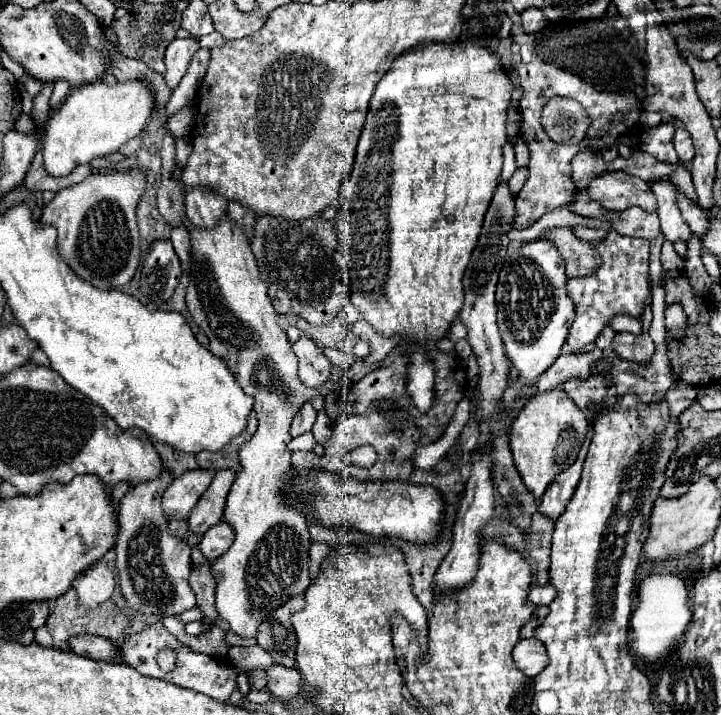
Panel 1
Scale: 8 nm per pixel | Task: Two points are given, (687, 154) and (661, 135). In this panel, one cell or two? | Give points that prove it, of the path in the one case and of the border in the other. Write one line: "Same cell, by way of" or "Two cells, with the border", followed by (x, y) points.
Two cells, with the border (677, 128), (677, 130), (675, 131), (675, 135), (673, 135), (673, 145), (676, 149), (679, 158), (679, 163)

